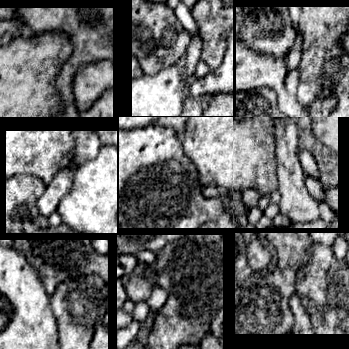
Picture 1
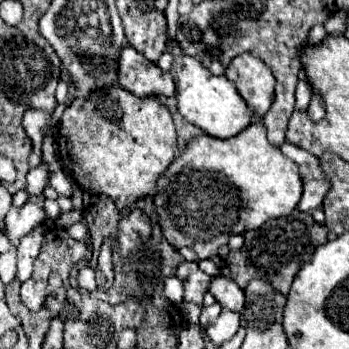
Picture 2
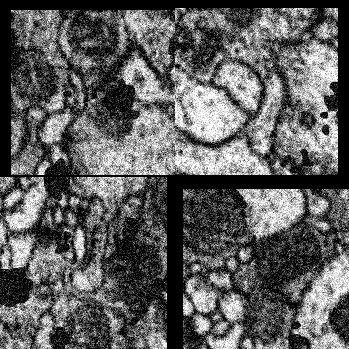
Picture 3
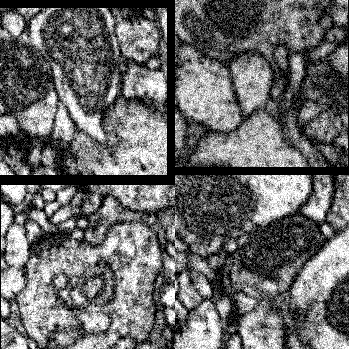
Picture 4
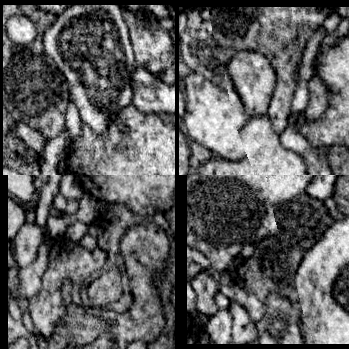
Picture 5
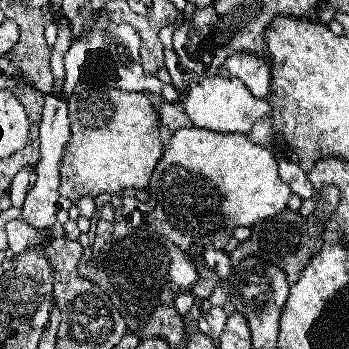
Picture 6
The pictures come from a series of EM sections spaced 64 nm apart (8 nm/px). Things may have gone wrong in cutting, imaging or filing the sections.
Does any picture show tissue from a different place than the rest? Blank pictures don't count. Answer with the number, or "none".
none

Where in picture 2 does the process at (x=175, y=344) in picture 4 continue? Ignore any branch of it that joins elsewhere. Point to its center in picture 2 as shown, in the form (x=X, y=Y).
(x=209, y=315)

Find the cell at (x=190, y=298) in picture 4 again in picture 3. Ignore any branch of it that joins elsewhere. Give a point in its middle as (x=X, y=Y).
(x=202, y=294)

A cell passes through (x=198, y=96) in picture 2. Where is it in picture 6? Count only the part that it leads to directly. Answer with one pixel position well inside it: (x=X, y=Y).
(x=225, y=106)

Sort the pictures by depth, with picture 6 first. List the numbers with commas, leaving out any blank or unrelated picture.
6, 1, 3, 2, 5, 4

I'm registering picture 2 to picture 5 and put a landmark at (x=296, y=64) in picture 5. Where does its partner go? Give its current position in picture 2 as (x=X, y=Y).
(x=296, y=70)

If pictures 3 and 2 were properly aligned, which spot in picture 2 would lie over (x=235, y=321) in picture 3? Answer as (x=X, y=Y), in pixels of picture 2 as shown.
(x=227, y=307)

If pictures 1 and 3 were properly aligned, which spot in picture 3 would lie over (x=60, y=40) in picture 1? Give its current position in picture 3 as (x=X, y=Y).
(x=273, y=40)

